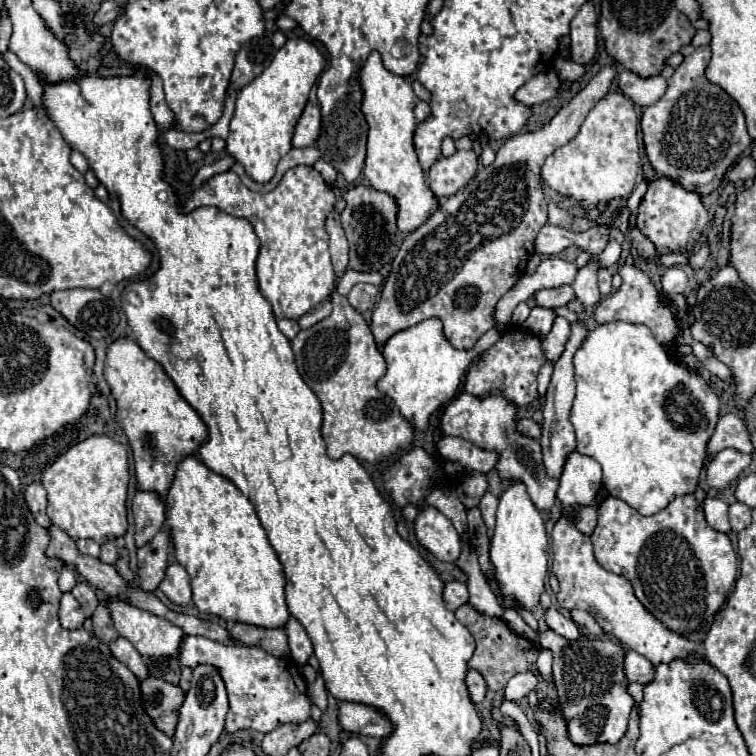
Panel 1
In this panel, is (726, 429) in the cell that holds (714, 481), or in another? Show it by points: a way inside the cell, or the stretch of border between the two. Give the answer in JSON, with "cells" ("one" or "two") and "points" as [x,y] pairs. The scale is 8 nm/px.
{"cells":"two","points":[[705,463],[711,462],[721,449],[726,449],[727,447],[734,447],[743,453],[752,454]]}

